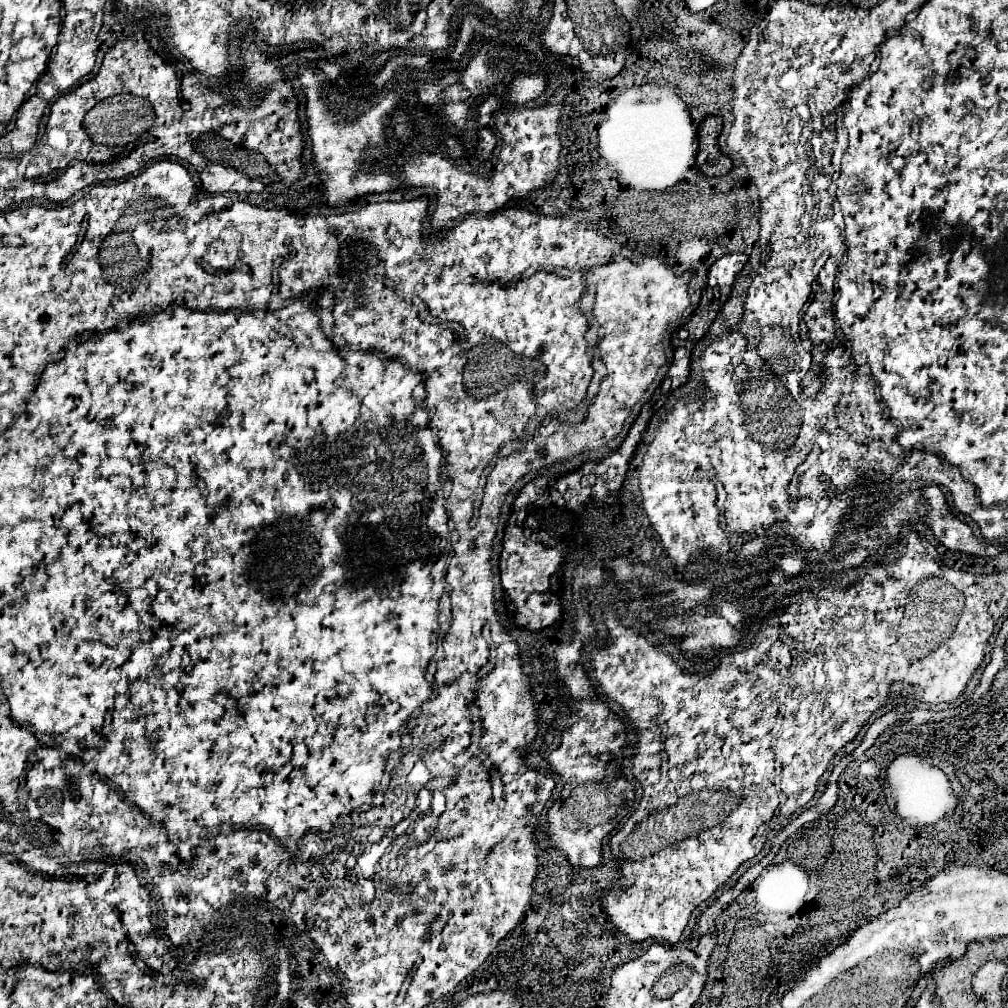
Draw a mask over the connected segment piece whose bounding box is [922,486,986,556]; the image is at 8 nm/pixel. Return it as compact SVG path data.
M928 486L922 490L924 498L930 504L930 512L924 514L924 524L932 528L936 538L954 552L964 552L970 556L984 556L986 546L980 544L980 540L974 536L972 528L966 522L960 522L948 502L946 496L938 486Z

